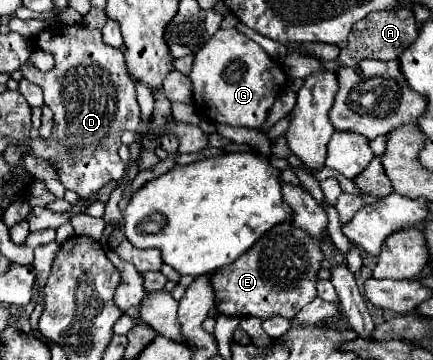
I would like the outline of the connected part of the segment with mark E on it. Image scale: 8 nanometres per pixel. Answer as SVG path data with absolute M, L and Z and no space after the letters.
M284 222L260 238L236 262L210 274L216 294L216 308L228 316L258 316L260 320L272 316L294 318L302 306L316 298L316 272L324 260L318 242L306 232Z

